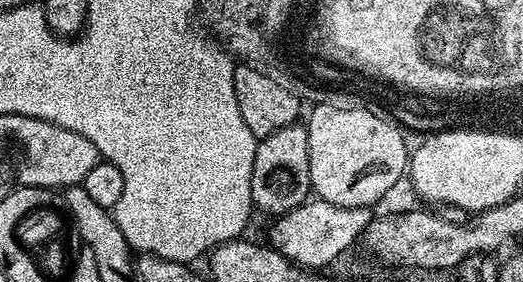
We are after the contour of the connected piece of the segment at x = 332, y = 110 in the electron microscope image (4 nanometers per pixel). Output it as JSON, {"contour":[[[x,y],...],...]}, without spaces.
{"contour":[[[316,103],[309,108],[310,116],[305,116],[304,126],[308,133],[308,169],[310,186],[319,199],[341,207],[373,208],[398,182],[403,182],[408,171],[408,147],[403,128],[391,121],[385,114],[377,115],[366,111],[365,106],[355,110],[337,108],[331,104]]]}

